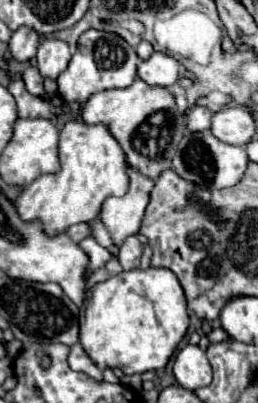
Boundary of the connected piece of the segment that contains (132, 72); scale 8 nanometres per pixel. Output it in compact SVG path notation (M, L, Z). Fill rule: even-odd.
M88 30L78 38L76 54L72 56L68 68L58 76L58 94L64 102L84 104L94 92L110 88L128 88L136 78L138 56L132 46L128 46L120 36L110 32Z

